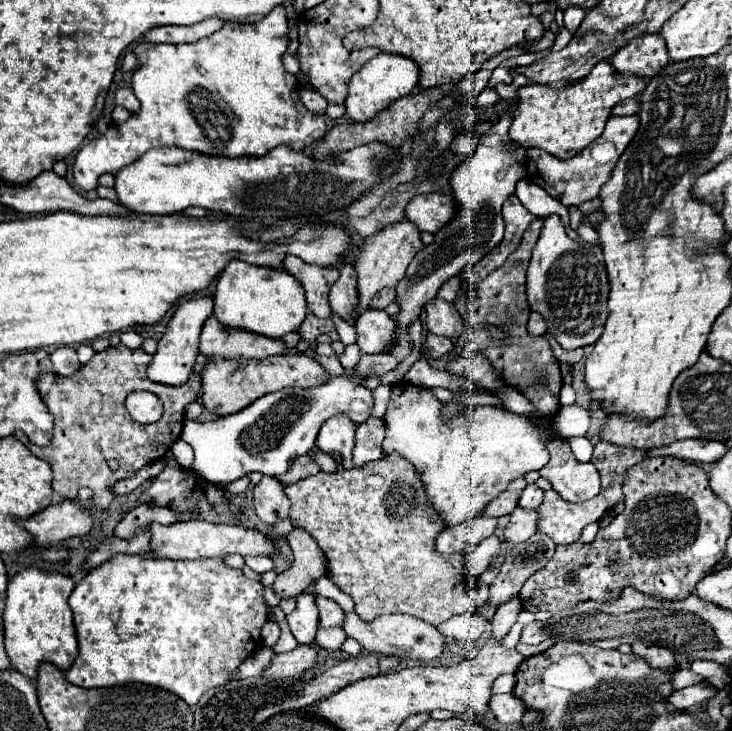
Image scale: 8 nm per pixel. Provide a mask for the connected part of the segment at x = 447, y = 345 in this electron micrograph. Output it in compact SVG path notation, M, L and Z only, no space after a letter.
M427 334L425 348L427 348L431 358L441 358L441 356L445 356L445 354L449 354L453 350L453 342L449 338L445 338L445 336Z

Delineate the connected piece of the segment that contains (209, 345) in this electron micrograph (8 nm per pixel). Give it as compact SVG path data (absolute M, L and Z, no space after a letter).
M209 316L203 326L199 351L205 356L225 358L265 358L273 354L285 354L287 346L281 338L265 338L263 334L247 334L247 330L227 330Z

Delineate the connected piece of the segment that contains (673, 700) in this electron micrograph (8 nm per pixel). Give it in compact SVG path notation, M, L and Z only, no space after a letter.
M693 684L693 686L687 686L683 690L675 690L667 702L677 708L677 710L685 710L685 708L691 708L695 704L701 704L703 700L709 700L711 696L715 694L713 688L709 686L699 686L699 684Z

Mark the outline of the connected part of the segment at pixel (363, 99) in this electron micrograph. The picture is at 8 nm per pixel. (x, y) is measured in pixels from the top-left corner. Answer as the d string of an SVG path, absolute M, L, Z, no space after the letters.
M381 52L375 58L371 58L365 66L361 66L361 70L357 70L357 74L353 74L353 78L349 80L349 90L347 90L349 94L345 100L347 116L353 122L371 120L377 112L385 110L397 98L411 94L417 88L417 82L419 82L419 66L415 60L401 54Z

